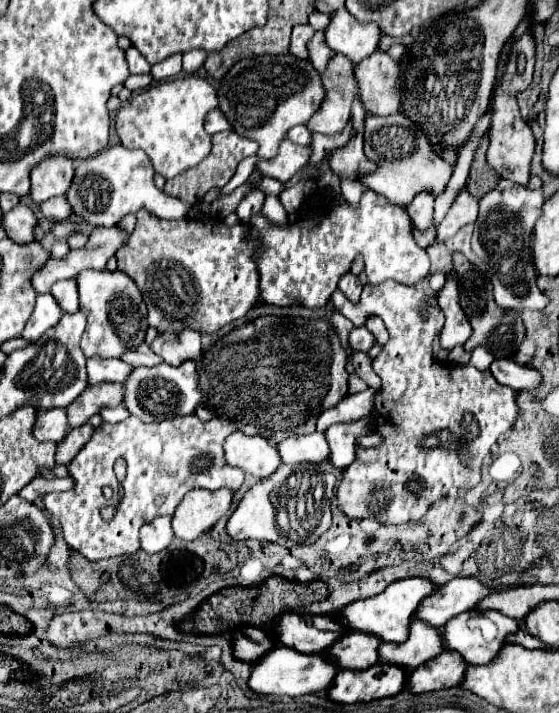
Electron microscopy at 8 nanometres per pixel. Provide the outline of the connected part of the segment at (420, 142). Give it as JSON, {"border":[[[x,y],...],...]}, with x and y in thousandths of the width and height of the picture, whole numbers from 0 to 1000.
{"border":[[[703,160],[696,165],[660,163],[653,171],[653,219],[678,230],[667,244],[646,252],[660,266],[685,272],[710,289],[732,289],[750,269],[771,269],[775,275],[796,269],[810,247],[810,233],[775,210],[767,194],[760,194],[764,188],[735,165],[725,160]]]}

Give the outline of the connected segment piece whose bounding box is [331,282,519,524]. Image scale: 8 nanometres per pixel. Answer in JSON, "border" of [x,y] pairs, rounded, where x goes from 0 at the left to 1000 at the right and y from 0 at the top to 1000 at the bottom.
{"border":[[[685,396],[682,401],[657,398],[649,404],[642,426],[628,426],[603,404],[592,412],[592,424],[635,459],[651,457],[653,446],[660,440],[671,440],[689,452],[689,460],[696,466],[689,491],[667,505],[667,519],[685,533],[685,541],[671,555],[667,586],[689,620],[678,634],[674,628],[642,626],[635,648],[621,654],[621,659],[614,662],[614,673],[603,682],[606,710],[631,729],[664,727],[678,735],[746,732],[782,701],[796,698],[810,684],[839,687],[853,676],[860,676],[860,654],[868,642],[878,640],[882,623],[921,595],[928,583],[921,547],[882,533],[875,519],[818,511],[782,511],[775,505],[771,480],[775,471],[782,471],[792,460],[792,440],[782,426],[775,426],[753,407],[739,401],[725,401],[714,396]]]}

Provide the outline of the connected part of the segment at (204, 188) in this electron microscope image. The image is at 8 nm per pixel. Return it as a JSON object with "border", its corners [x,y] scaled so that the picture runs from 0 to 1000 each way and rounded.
{"border":[[[410,185],[410,188],[385,188],[381,194],[381,210],[377,210],[377,216],[374,216],[374,222],[367,222],[367,227],[360,227],[360,233],[349,233],[345,238],[335,238],[331,244],[320,244],[317,250],[306,250],[306,252],[299,252],[295,255],[295,272],[302,272],[302,275],[317,275],[317,278],[324,278],[327,283],[338,283],[338,286],[349,286],[349,283],[356,283],[360,281],[360,275],[367,272],[367,269],[374,269],[377,264],[395,264],[395,261],[403,261],[413,250],[417,250],[417,244],[420,244],[420,238],[424,238],[424,230],[435,224],[435,222],[442,222],[442,219],[460,219],[460,210],[463,210],[463,202],[460,199],[453,199],[453,196],[445,196],[445,194],[431,194],[424,185]]]}

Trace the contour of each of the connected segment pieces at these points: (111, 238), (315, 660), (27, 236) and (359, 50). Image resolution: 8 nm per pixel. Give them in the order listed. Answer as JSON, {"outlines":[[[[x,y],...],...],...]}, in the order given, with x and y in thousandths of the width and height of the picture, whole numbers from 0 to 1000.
{"outlines":[[[[199,317],[199,320],[170,320],[156,337],[156,342],[141,351],[127,351],[116,362],[102,365],[91,362],[63,387],[59,387],[59,401],[63,407],[73,410],[88,410],[91,401],[106,393],[116,390],[138,390],[141,381],[156,379],[156,376],[170,376],[170,379],[188,379],[191,365],[199,359],[206,359],[206,353],[224,345],[224,339],[231,337],[231,325],[224,325],[213,317]]],[[[496,906],[496,912],[485,912],[453,934],[445,962],[463,973],[488,973],[488,976],[546,976],[546,973],[567,973],[585,971],[596,962],[596,954],[606,942],[603,928],[585,917],[538,917],[531,912],[521,912],[513,906]]],[[[34,286],[20,297],[5,300],[5,320],[13,323],[13,331],[23,339],[34,339],[34,342],[63,339],[63,323],[66,323],[66,317],[70,317],[66,303],[45,286]]],[[[606,14],[592,22],[592,34],[581,42],[581,56],[599,73],[617,76],[639,90],[678,70],[682,42],[671,34],[639,31],[621,20],[621,14]]]]}

